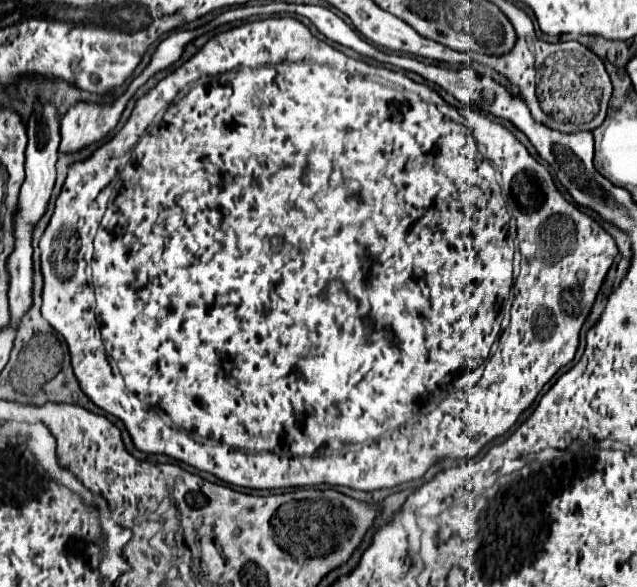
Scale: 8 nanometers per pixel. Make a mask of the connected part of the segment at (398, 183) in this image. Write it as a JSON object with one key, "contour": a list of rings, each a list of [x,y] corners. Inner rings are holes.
{"contour":[[[271,17],[271,19],[263,19],[263,21],[253,21],[253,23],[243,23],[243,25],[239,25],[239,27],[233,27],[233,29],[229,29],[229,31],[223,31],[223,33],[217,33],[217,35],[215,35],[215,37],[211,37],[211,39],[209,39],[209,41],[207,41],[207,43],[205,43],[205,45],[203,45],[203,47],[201,47],[201,49],[199,49],[199,51],[197,51],[197,53],[195,53],[195,55],[193,55],[193,57],[191,57],[191,59],[187,59],[187,61],[185,61],[185,63],[183,63],[183,65],[179,65],[179,67],[177,67],[177,69],[175,69],[175,71],[173,71],[173,73],[169,73],[169,75],[167,75],[167,77],[165,77],[165,79],[161,79],[161,81],[159,81],[159,83],[157,83],[157,85],[155,85],[155,87],[153,87],[153,89],[149,89],[149,93],[147,93],[147,95],[143,95],[143,97],[141,97],[141,99],[137,99],[137,103],[135,103],[135,109],[133,109],[133,113],[131,113],[131,117],[129,117],[129,119],[127,119],[127,123],[125,123],[125,129],[121,129],[121,131],[119,131],[119,133],[117,133],[117,135],[113,135],[113,139],[111,139],[111,141],[107,141],[107,143],[103,143],[103,147],[99,147],[99,149],[95,149],[95,153],[93,153],[93,155],[91,155],[91,157],[89,157],[89,159],[85,159],[85,161],[79,161],[79,163],[73,163],[73,165],[71,165],[71,167],[69,167],[69,171],[67,171],[67,177],[65,177],[65,183],[63,183],[63,187],[61,187],[61,193],[59,193],[59,197],[57,197],[57,199],[55,199],[55,209],[53,209],[53,215],[51,215],[51,221],[49,221],[49,225],[47,225],[47,229],[45,229],[45,233],[43,233],[43,237],[41,237],[41,241],[39,241],[39,249],[41,249],[41,273],[43,273],[43,293],[41,293],[41,315],[43,315],[43,317],[45,317],[45,319],[47,319],[47,321],[49,321],[49,323],[51,323],[51,325],[53,325],[53,329],[55,329],[55,331],[57,331],[57,333],[59,333],[59,335],[63,335],[63,339],[65,339],[65,343],[67,343],[67,347],[69,347],[69,357],[71,357],[71,367],[73,367],[73,373],[75,373],[75,377],[77,377],[77,381],[79,381],[79,385],[81,385],[81,391],[83,391],[83,393],[85,393],[85,395],[87,395],[87,397],[89,397],[89,399],[91,399],[91,401],[93,401],[93,403],[95,403],[95,405],[97,405],[97,407],[99,407],[99,409],[103,409],[103,411],[105,411],[105,413],[111,413],[111,415],[115,415],[115,417],[117,417],[117,419],[121,419],[121,421],[123,421],[123,423],[125,423],[125,427],[127,427],[127,431],[129,431],[129,435],[131,435],[131,439],[133,439],[133,443],[135,443],[135,447],[137,447],[137,449],[139,449],[139,451],[145,451],[145,453],[161,453],[161,455],[169,455],[169,457],[173,457],[173,459],[177,459],[177,461],[183,461],[183,463],[187,463],[187,465],[191,465],[191,467],[195,467],[195,469],[199,469],[199,471],[207,471],[207,473],[211,473],[211,475],[215,475],[215,477],[217,477],[217,479],[221,479],[221,481],[225,481],[225,483],[229,483],[229,485],[237,485],[237,487],[247,487],[247,489],[291,489],[291,487],[312,487],[312,486],[317,486],[317,485],[330,485],[330,486],[332,486],[332,487],[335,487],[335,486],[343,486],[343,487],[351,487],[351,489],[359,489],[359,491],[375,491],[375,489],[383,489],[383,487],[395,487],[395,485],[401,485],[401,483],[407,483],[407,481],[413,481],[413,479],[419,479],[419,477],[423,477],[423,473],[425,473],[425,471],[427,471],[427,469],[429,469],[429,467],[431,467],[431,465],[435,465],[435,463],[439,463],[439,461],[443,461],[443,459],[463,459],[463,457],[475,457],[475,455],[477,455],[477,453],[479,453],[479,451],[481,451],[481,449],[483,449],[483,447],[485,447],[485,445],[487,445],[487,443],[491,443],[491,441],[493,441],[493,439],[497,439],[497,437],[501,437],[501,435],[505,435],[505,433],[507,433],[507,431],[509,431],[509,429],[511,429],[511,427],[513,427],[513,425],[515,425],[515,423],[517,423],[517,419],[519,419],[519,415],[521,415],[521,413],[523,413],[523,411],[525,411],[525,409],[529,409],[529,407],[531,407],[531,405],[533,405],[533,401],[535,401],[535,399],[537,399],[537,395],[539,395],[539,391],[541,391],[541,389],[543,389],[543,385],[545,385],[545,383],[547,383],[547,381],[549,381],[549,379],[551,379],[551,377],[553,377],[553,375],[555,375],[555,373],[557,373],[557,371],[559,371],[559,369],[561,369],[561,367],[565,367],[565,365],[567,365],[567,363],[571,363],[571,361],[573,361],[573,357],[575,357],[575,353],[577,353],[577,347],[579,347],[579,333],[581,333],[581,327],[583,327],[583,323],[585,323],[585,321],[587,321],[587,317],[589,317],[589,313],[591,313],[591,307],[593,307],[593,303],[595,303],[595,299],[597,299],[597,293],[599,293],[599,289],[601,289],[601,285],[603,285],[603,281],[605,281],[605,277],[607,277],[607,271],[609,271],[609,269],[611,269],[611,265],[613,265],[613,261],[615,261],[615,257],[617,257],[617,253],[619,253],[619,249],[617,249],[617,243],[615,243],[615,239],[613,239],[613,237],[611,237],[611,235],[609,235],[609,233],[607,233],[607,231],[605,231],[605,229],[603,229],[603,227],[601,227],[601,225],[599,225],[599,223],[597,223],[597,221],[595,221],[595,219],[591,219],[591,217],[589,217],[589,215],[587,215],[587,213],[583,213],[583,211],[579,211],[579,209],[577,209],[577,207],[575,207],[575,205],[573,205],[573,203],[569,203],[569,201],[567,201],[567,199],[565,199],[565,197],[563,197],[563,195],[561,195],[561,193],[559,193],[559,189],[557,189],[557,187],[555,187],[555,181],[553,181],[553,177],[551,177],[551,175],[549,175],[549,171],[547,171],[547,169],[545,169],[545,167],[543,167],[543,165],[541,165],[541,163],[537,163],[537,161],[535,161],[535,159],[533,159],[533,157],[531,157],[531,155],[529,155],[529,151],[527,151],[527,149],[525,149],[525,147],[523,147],[523,145],[521,145],[521,141],[519,141],[519,139],[517,139],[517,137],[515,137],[515,135],[513,135],[513,133],[511,133],[511,131],[507,131],[507,129],[505,129],[505,127],[503,127],[503,125],[499,125],[499,123],[495,123],[495,121],[491,121],[491,119],[487,119],[487,117],[485,117],[485,115],[477,115],[477,119],[475,119],[475,121],[473,121],[473,131],[471,131],[471,119],[465,119],[465,117],[461,117],[461,115],[459,115],[459,113],[457,113],[457,109],[453,109],[453,106],[451,106],[451,105],[450,105],[450,104],[448,104],[448,103],[447,103],[447,102],[445,102],[445,101],[444,101],[444,100],[443,100],[443,99],[442,99],[442,97],[441,97],[441,96],[440,96],[440,95],[439,95],[439,94],[438,94],[438,93],[436,93],[436,92],[435,92],[435,91],[434,91],[434,90],[433,90],[433,89],[431,89],[431,88],[430,88],[430,87],[428,87],[428,86],[427,86],[427,85],[425,85],[425,84],[420,84],[420,83],[416,83],[416,82],[414,82],[414,81],[413,81],[413,80],[411,80],[411,79],[409,79],[409,77],[407,77],[407,76],[406,76],[406,75],[403,75],[403,73],[398,73],[398,72],[395,72],[395,71],[392,71],[392,70],[390,70],[390,69],[387,69],[387,68],[386,68],[386,67],[385,67],[385,66],[383,66],[383,65],[370,65],[370,64],[369,64],[369,63],[363,63],[363,61],[359,61],[359,59],[349,59],[349,57],[345,57],[345,55],[341,55],[341,53],[339,53],[339,51],[337,51],[337,49],[333,49],[333,47],[331,47],[331,45],[327,45],[327,43],[325,43],[325,41],[319,41],[319,39],[317,39],[317,37],[313,37],[313,35],[311,35],[311,31],[309,31],[309,29],[307,29],[307,27],[305,27],[305,25],[303,25],[303,23],[301,23],[301,21],[297,21],[297,19],[293,19],[293,17]],[[119,137],[127,137],[127,139],[125,139],[125,141],[127,141],[127,145],[125,145],[125,149],[127,149],[127,151],[129,151],[129,153],[131,153],[131,151],[133,151],[133,149],[135,149],[135,151],[133,151],[133,153],[131,153],[131,155],[129,155],[129,161],[127,161],[127,167],[119,167]],[[121,171],[123,171],[123,179],[119,179],[119,191],[115,191],[115,199],[111,199],[111,203],[107,203],[107,211],[105,211],[105,215],[99,215],[99,219],[101,219],[101,217],[103,217],[103,219],[101,219],[101,225],[99,225],[99,219],[95,219],[95,203],[99,203],[99,201],[97,201],[97,195],[99,195],[99,193],[101,193],[101,191],[103,191],[103,189],[105,189],[105,187],[107,187],[107,185],[109,185],[109,183],[111,183],[111,181],[113,181],[113,179],[115,179],[115,177],[119,177],[119,173],[121,173]],[[506,205],[507,205],[507,207],[511,207],[511,215],[513,215],[513,217],[515,217],[515,221],[517,221],[517,235],[519,235],[519,247],[521,247],[521,255],[523,255],[523,265],[521,265],[521,268],[520,268],[520,272],[519,272],[519,275],[518,275],[518,276],[517,276],[517,278],[516,278],[516,279],[515,279],[515,282],[514,282],[514,286],[513,286],[513,245],[511,245],[511,243],[507,243],[507,227],[505,227],[505,223],[507,223],[507,209],[505,209],[505,208],[506,208]],[[95,225],[99,225],[99,229],[97,229],[97,235],[95,235],[95,239],[93,239],[93,247],[95,247],[95,253],[93,253],[93,261],[91,261],[91,267],[93,267],[93,277],[91,277],[91,267],[89,267],[89,263],[87,263],[87,261],[85,261],[85,251],[83,251],[83,241],[85,241],[85,239],[91,239],[91,235],[93,235],[93,229],[95,229]],[[511,287],[513,287],[513,294],[514,294],[514,300],[513,300],[513,304],[512,304],[512,308],[511,308],[511,320],[510,320],[510,323],[509,323],[509,327],[507,327],[507,329],[505,329],[505,331],[503,331],[503,333],[501,333],[501,341],[499,341],[499,347],[497,347],[497,351],[495,351],[495,353],[494,353],[494,354],[493,354],[493,355],[492,355],[492,356],[490,356],[490,358],[489,358],[489,359],[488,359],[488,360],[487,360],[487,357],[489,357],[489,349],[491,349],[491,345],[493,345],[493,344],[494,344],[494,343],[495,343],[495,341],[496,341],[496,340],[497,340],[497,339],[498,339],[498,337],[499,337],[499,335],[500,335],[500,332],[501,332],[501,331],[502,331],[502,327],[501,327],[501,323],[502,323],[502,320],[503,320],[503,312],[502,312],[502,311],[501,311],[501,305],[503,305],[503,301],[507,301],[507,297],[509,297],[509,293],[511,293]],[[471,380],[479,380],[479,381],[477,381],[477,385],[471,385]]]}

